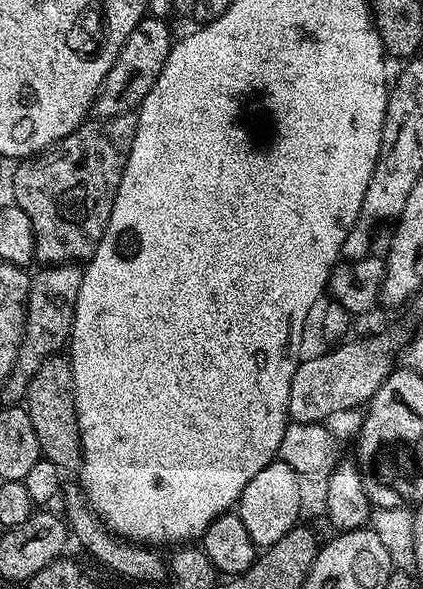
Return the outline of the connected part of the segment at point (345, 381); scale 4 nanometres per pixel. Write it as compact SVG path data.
M398 333L366 337L363 341L349 341L331 348L334 349L331 353L318 353L315 357L307 356L299 360L292 375L292 387L288 391L290 421L326 423L329 422L329 417L334 417L337 413L346 413L357 405L365 406L388 379L388 375L394 372L394 356L397 353L399 356L404 345L404 340Z

